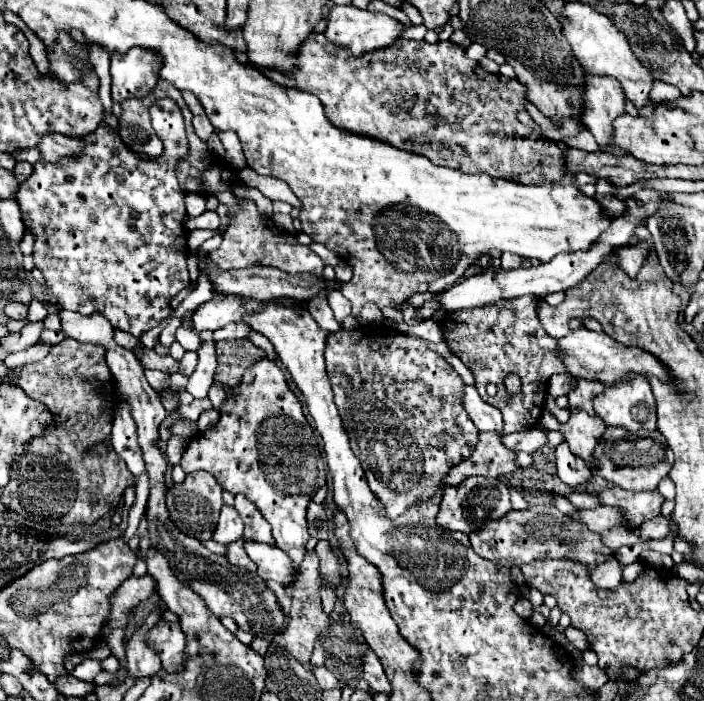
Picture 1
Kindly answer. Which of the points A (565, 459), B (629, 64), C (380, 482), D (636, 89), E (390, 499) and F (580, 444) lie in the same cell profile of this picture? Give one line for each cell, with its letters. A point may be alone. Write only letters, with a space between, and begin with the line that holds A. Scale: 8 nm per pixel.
A
B D
C E
F

